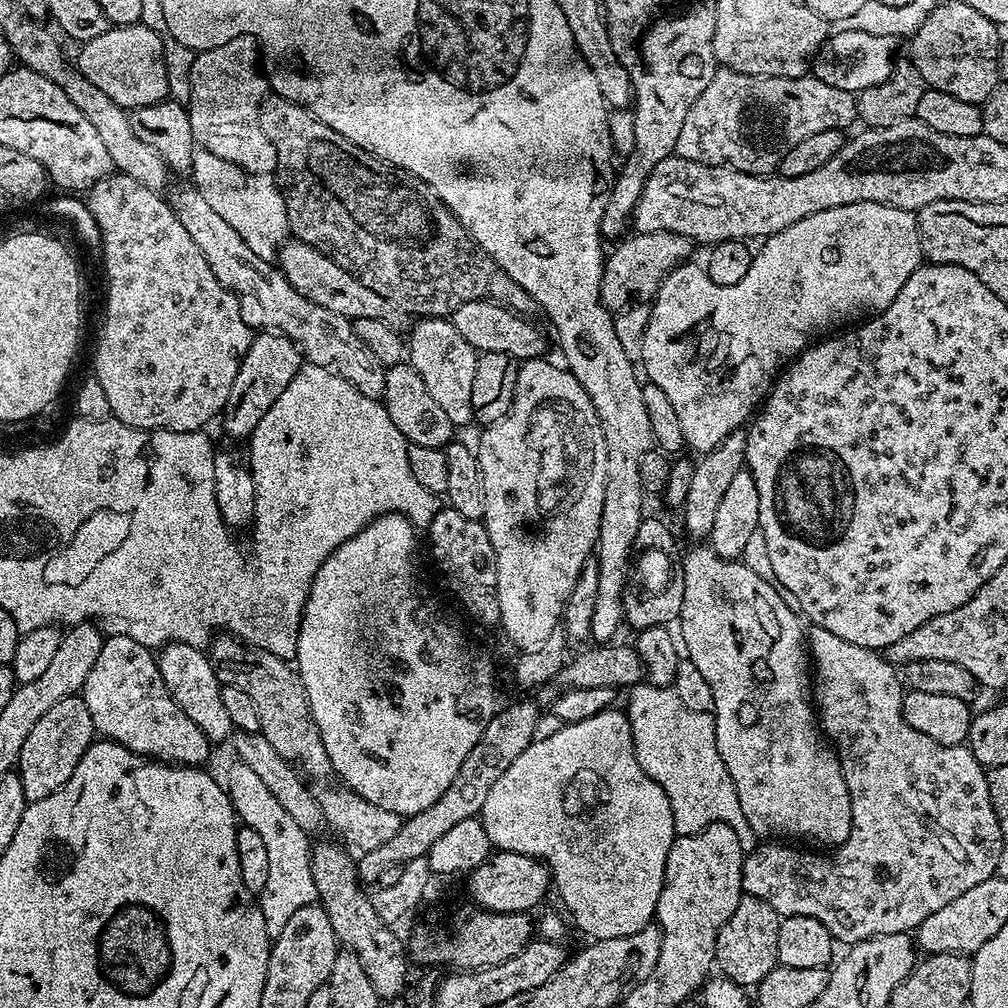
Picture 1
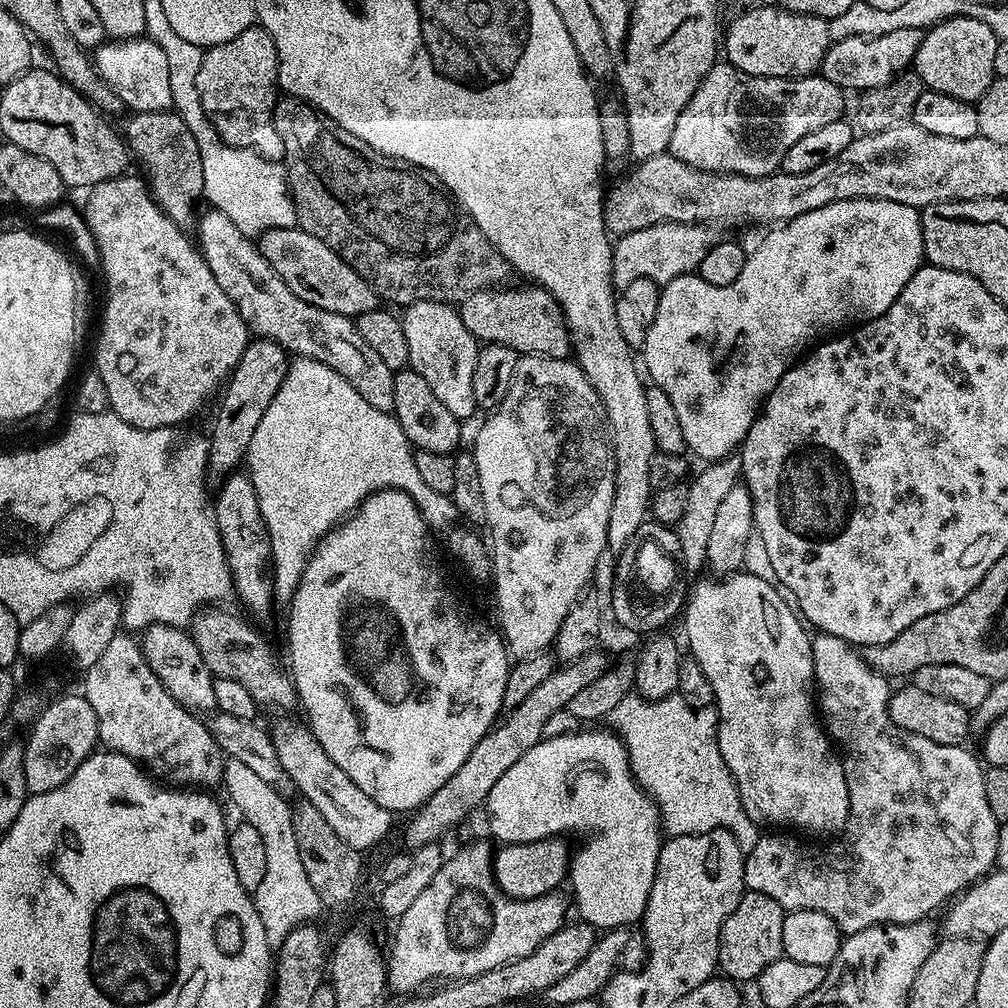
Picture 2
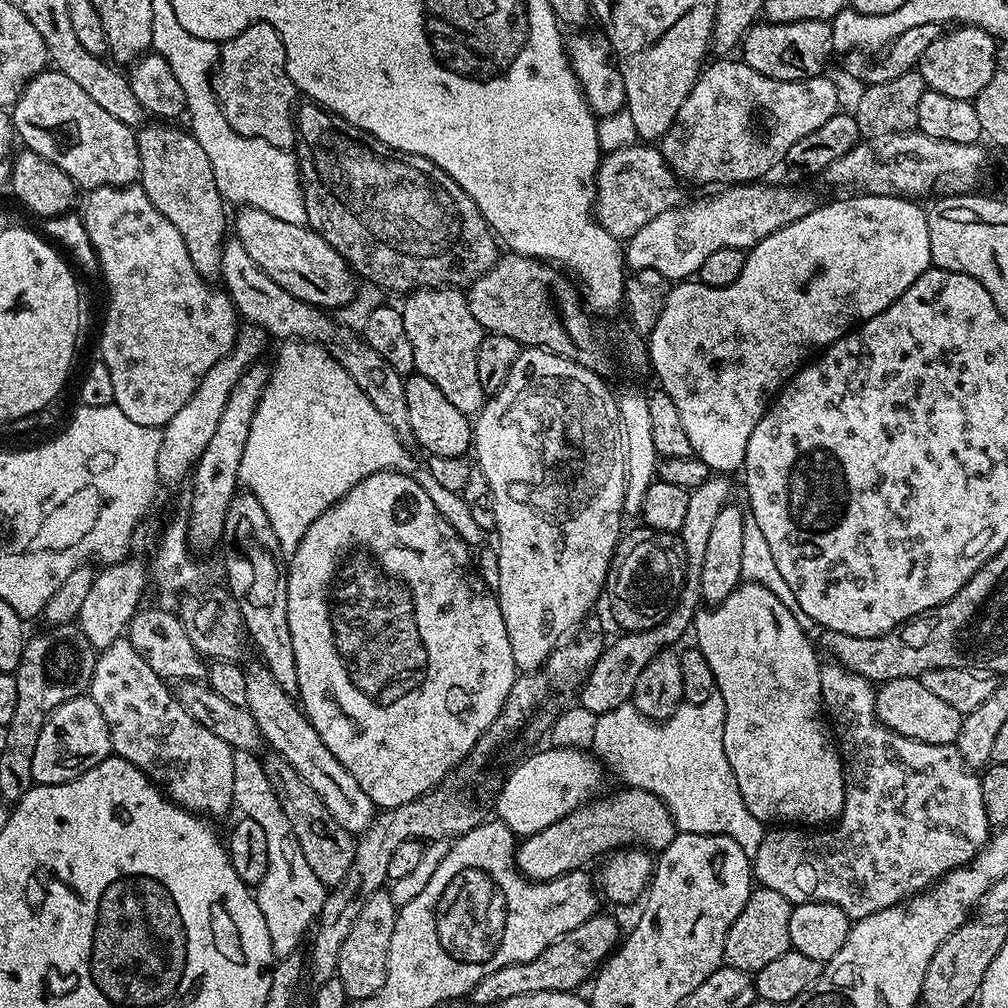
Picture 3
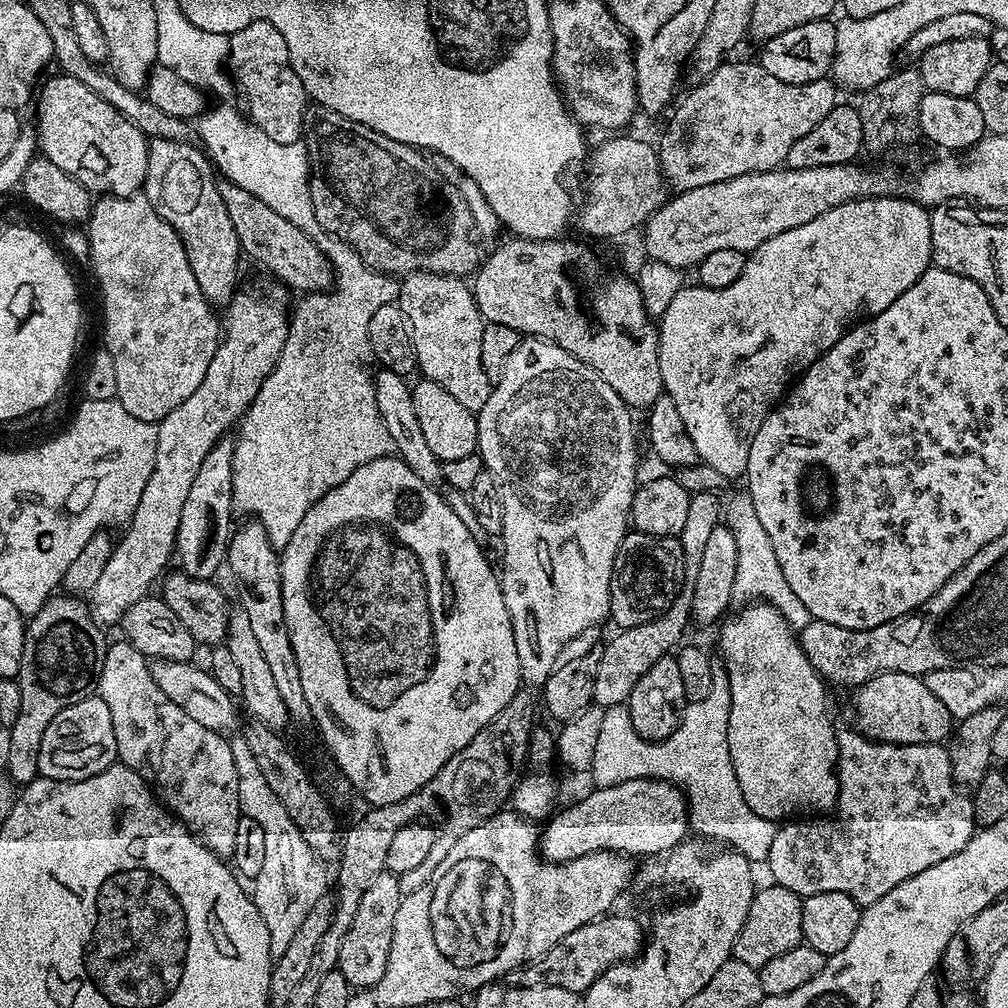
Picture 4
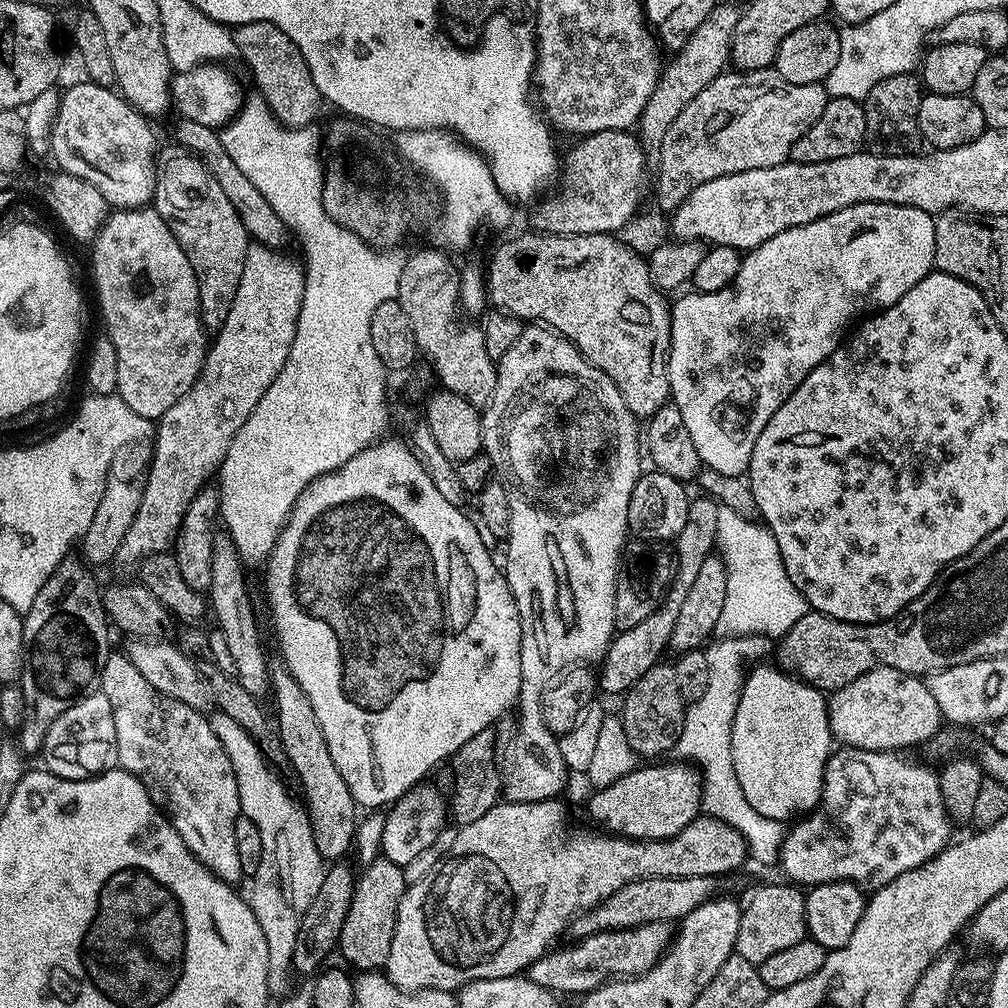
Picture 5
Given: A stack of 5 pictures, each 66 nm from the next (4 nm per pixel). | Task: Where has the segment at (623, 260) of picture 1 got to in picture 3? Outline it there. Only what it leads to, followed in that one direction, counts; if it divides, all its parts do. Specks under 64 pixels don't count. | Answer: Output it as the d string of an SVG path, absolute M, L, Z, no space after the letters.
M748 182L743 186L728 186L723 189L721 196L716 196L713 200L708 200L705 204L692 204L679 208L672 208L666 214L658 214L654 222L646 222L642 230L638 230L633 236L627 237L626 247L622 256L633 268L633 273L640 273L642 270L656 270L658 274L664 276L668 282L684 282L695 277L699 273L702 262L714 254L714 250L723 248L751 249L752 245L758 243L762 238L766 238L772 232L776 232L782 226L786 226L790 221L797 220L804 215L806 205L800 196L793 196L784 188L763 188L763 183Z

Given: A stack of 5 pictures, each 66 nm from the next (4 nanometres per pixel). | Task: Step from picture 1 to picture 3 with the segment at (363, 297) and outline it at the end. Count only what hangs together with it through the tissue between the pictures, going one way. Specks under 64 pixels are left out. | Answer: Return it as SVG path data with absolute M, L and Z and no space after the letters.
M244 210L236 220L241 246L282 290L321 310L344 308L356 296L357 277L348 263L322 237L304 224L282 222L268 213Z

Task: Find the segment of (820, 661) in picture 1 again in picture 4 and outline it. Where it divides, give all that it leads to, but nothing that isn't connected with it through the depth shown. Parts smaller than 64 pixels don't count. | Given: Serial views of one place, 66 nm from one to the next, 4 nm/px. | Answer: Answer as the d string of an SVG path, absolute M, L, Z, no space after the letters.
M893 743L890 748L880 748L880 764L884 764L884 768L876 768L876 772L844 772L844 817L835 817L840 824L840 828L826 828L823 826L823 828L820 828L820 832L817 832L816 822L784 822L777 827L774 838L770 842L770 852L766 861L768 872L772 875L771 879L775 883L782 885L786 890L790 890L801 898L822 894L823 892L841 892L850 897L853 903L859 906L867 906L878 902L886 894L890 894L890 890L894 890L894 886L914 878L914 874L922 874L922 870L926 870L946 858L958 855L968 845L978 831L974 800L971 795L963 796L960 793L962 791L961 785L957 783L952 772L952 756L944 744Z

